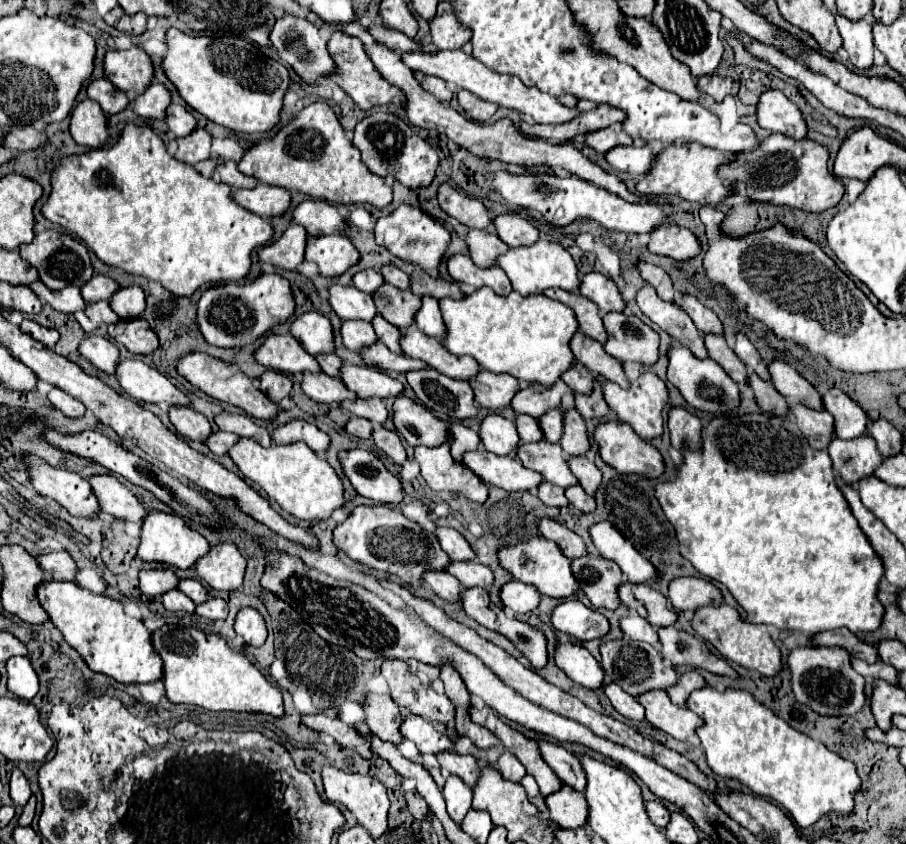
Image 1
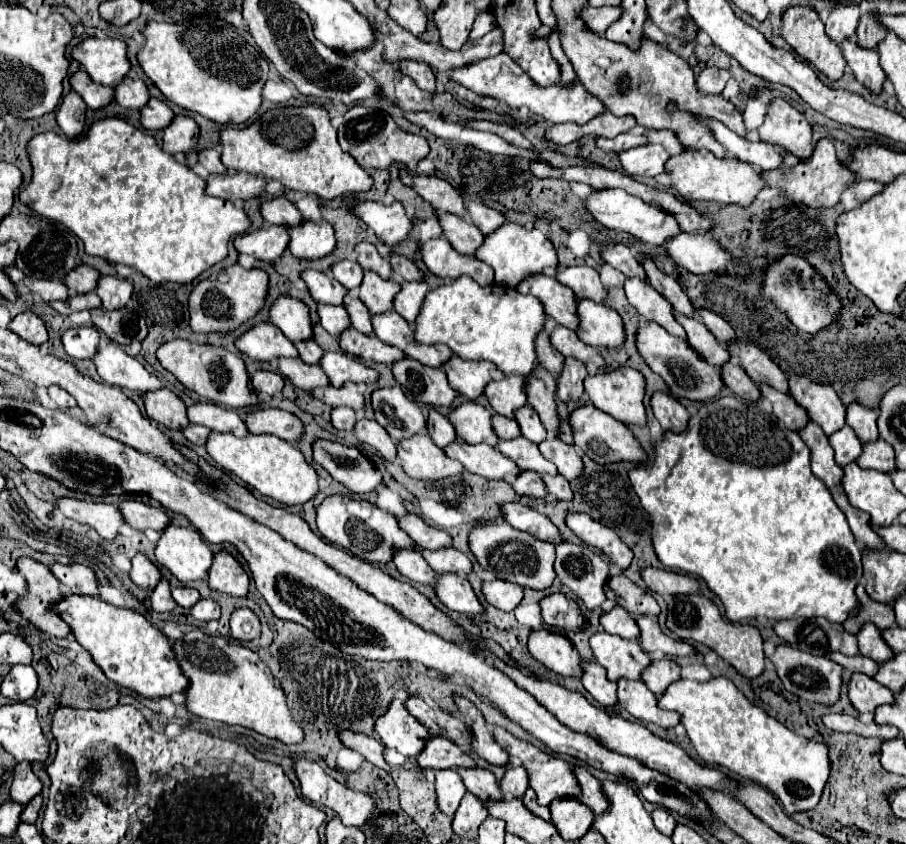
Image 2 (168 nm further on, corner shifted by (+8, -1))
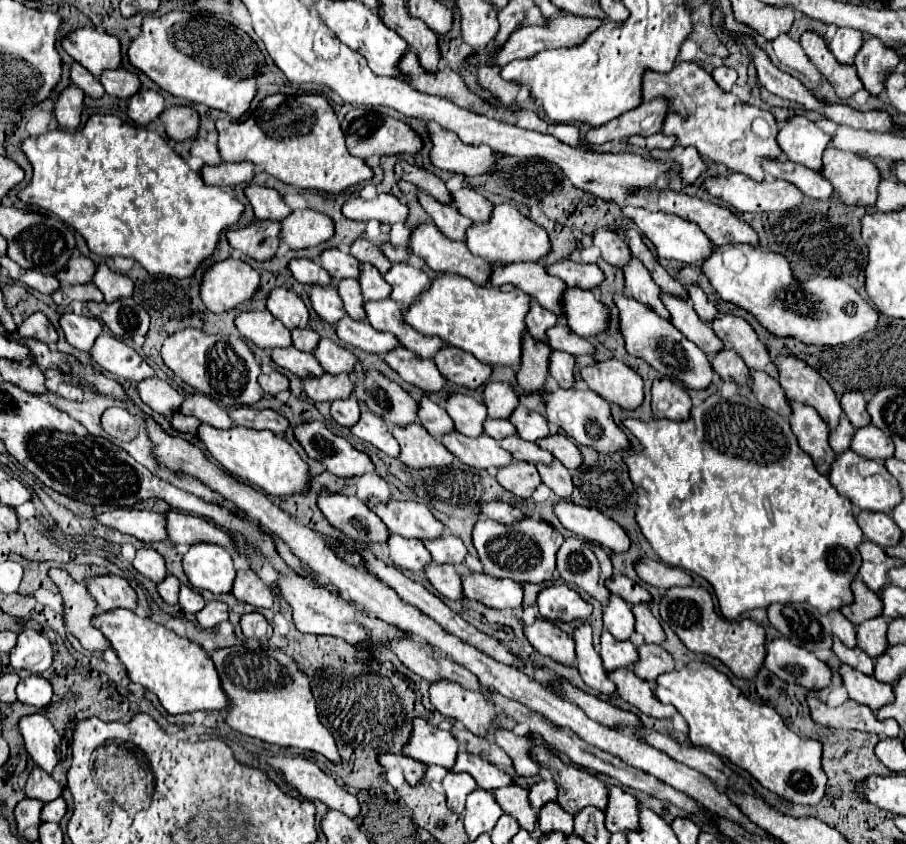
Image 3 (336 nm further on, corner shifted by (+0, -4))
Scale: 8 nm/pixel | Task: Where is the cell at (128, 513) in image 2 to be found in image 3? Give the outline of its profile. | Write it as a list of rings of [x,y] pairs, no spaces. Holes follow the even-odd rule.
[[[168,512],[166,528],[174,544],[192,546],[198,542],[208,542],[208,544],[218,544],[226,550],[236,550],[232,534],[222,530],[220,526],[216,526],[212,520],[204,516],[186,514],[186,512]]]

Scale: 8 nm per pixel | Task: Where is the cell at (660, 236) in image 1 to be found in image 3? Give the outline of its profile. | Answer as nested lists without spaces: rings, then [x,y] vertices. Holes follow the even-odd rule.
[[[736,244],[736,254],[728,252],[734,246],[714,248],[712,256],[702,264],[702,272],[708,276],[710,284],[718,292],[718,296],[746,312],[750,312],[770,334],[778,338],[796,338],[804,344],[820,344],[820,346],[838,346],[854,340],[856,336],[872,330],[878,320],[878,312],[844,280],[836,278],[808,278],[804,282],[796,280],[790,268],[790,262],[774,252],[752,248],[750,244]]]

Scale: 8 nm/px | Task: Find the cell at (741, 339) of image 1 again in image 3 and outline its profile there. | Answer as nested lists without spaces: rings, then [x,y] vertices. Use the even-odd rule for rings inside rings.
[[[690,284],[688,286],[688,298],[692,300],[692,306],[694,306],[694,310],[698,312],[698,316],[704,320],[704,322],[712,322],[712,318],[716,318],[716,316],[720,316],[720,312],[718,312],[718,308],[716,308],[716,304],[714,302],[710,302],[708,298],[706,298],[706,294],[702,292],[702,288],[698,286],[698,284]]]

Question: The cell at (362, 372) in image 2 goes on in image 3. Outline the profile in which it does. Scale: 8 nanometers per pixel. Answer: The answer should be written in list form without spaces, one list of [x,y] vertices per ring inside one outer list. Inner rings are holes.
[[[322,338],[318,342],[318,346],[314,350],[314,356],[318,358],[320,366],[328,374],[340,374],[340,372],[350,374],[354,370],[354,364],[356,364],[356,356],[350,350],[334,344],[328,338]]]

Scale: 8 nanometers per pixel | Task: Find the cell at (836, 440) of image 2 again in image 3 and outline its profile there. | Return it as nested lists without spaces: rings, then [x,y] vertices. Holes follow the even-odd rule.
[[[846,416],[840,418],[840,424],[836,428],[830,430],[830,446],[836,454],[844,452],[850,448],[850,442],[852,442],[852,432],[854,432],[854,426],[846,420]]]

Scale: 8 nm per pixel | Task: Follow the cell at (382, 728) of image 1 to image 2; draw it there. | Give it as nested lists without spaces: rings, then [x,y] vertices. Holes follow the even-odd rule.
[[[392,699],[386,713],[376,719],[374,731],[386,747],[392,747],[406,757],[416,757],[430,737],[428,729],[404,709],[400,699]]]

